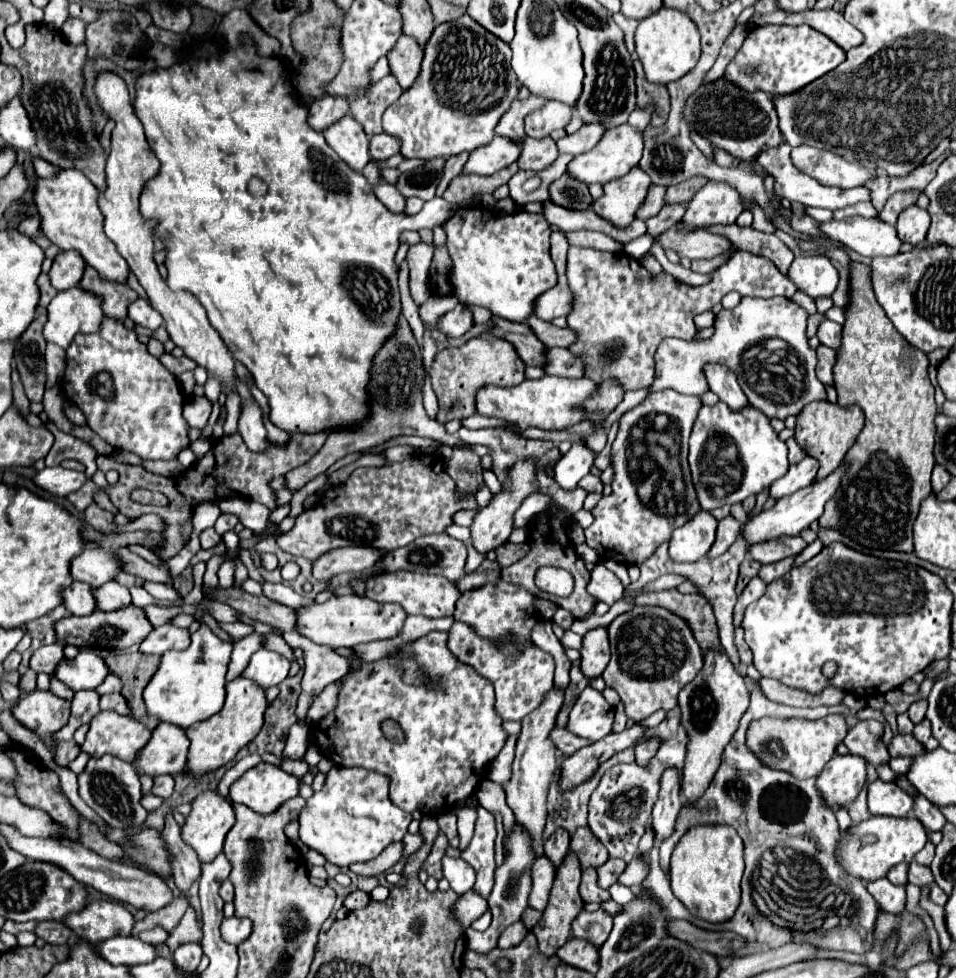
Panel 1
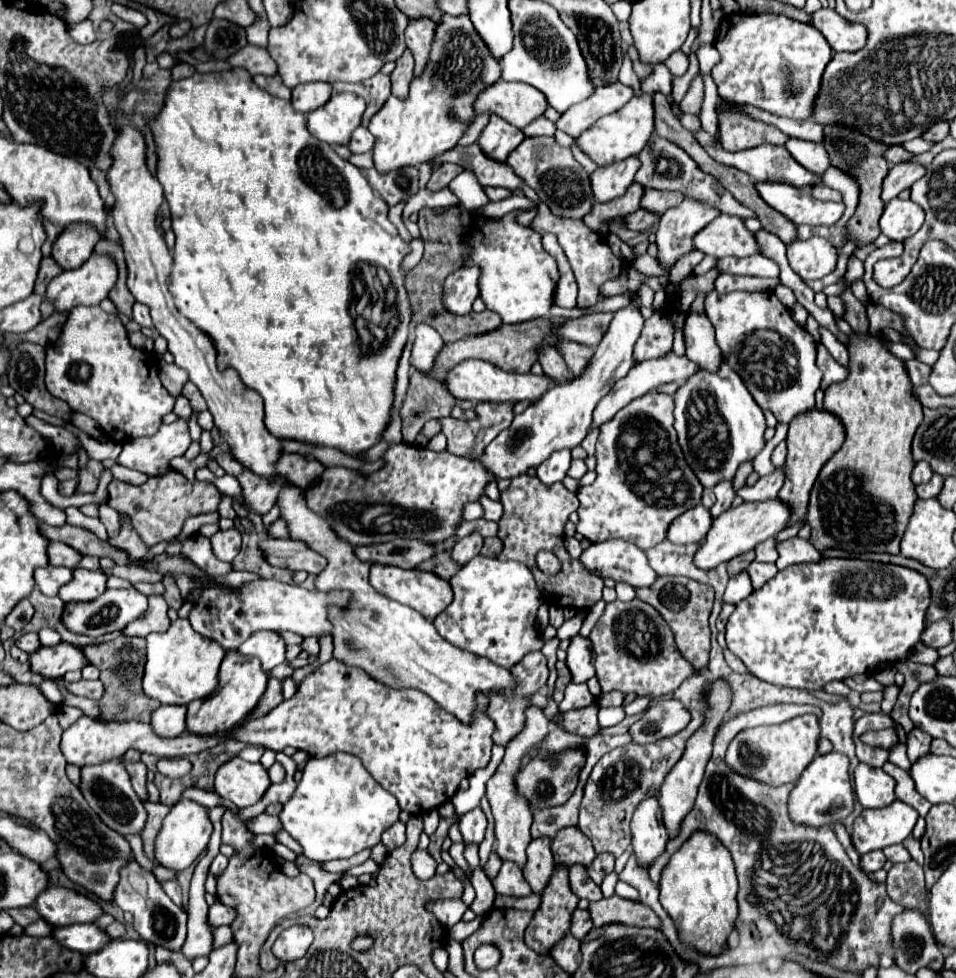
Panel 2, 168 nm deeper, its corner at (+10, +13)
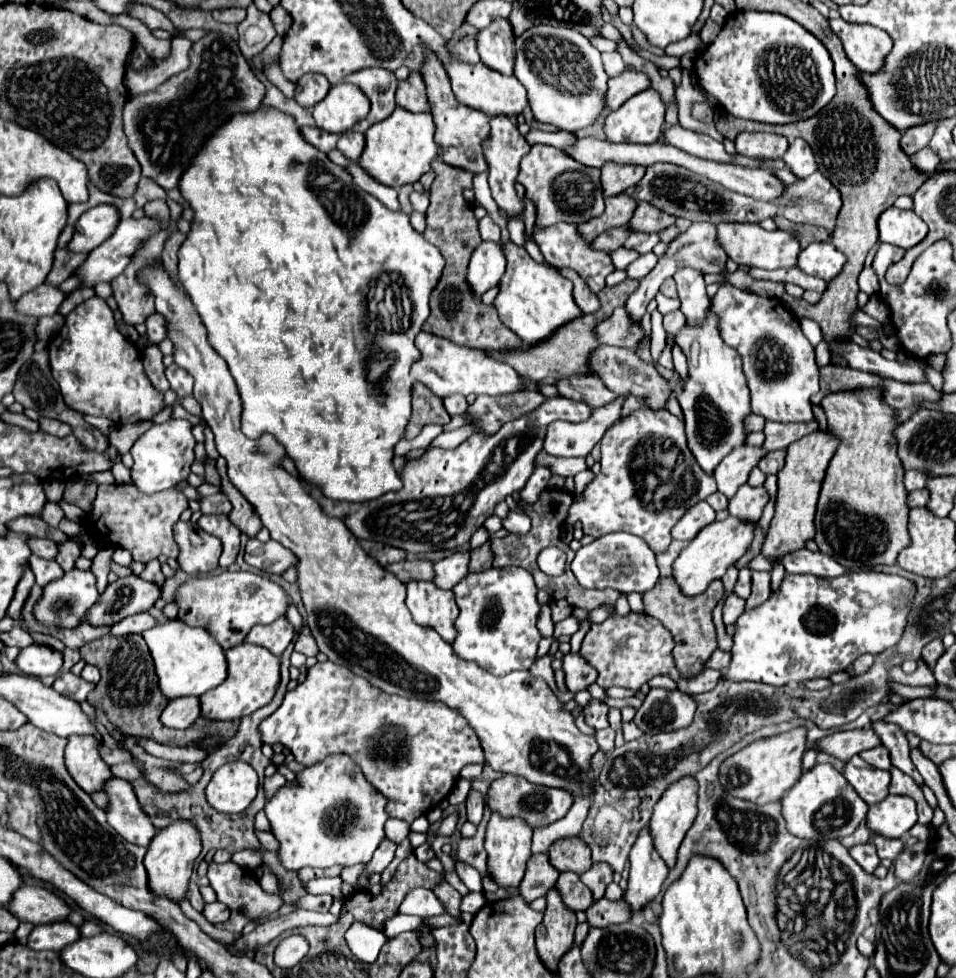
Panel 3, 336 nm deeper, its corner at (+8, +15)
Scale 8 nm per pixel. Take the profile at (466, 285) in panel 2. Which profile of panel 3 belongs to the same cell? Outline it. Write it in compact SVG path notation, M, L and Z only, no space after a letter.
M480 243L476 251L472 253L470 265L468 265L468 275L466 281L470 285L470 291L474 297L480 297L488 289L496 287L500 277L504 275L504 255L498 243Z

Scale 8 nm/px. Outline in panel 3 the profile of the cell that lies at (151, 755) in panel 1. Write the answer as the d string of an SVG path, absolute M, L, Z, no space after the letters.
M182 697L172 699L162 711L160 721L172 729L186 729L200 717L200 701L198 697Z

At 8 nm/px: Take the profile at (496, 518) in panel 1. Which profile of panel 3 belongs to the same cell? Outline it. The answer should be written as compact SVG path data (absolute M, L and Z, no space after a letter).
M454 551L452 555L438 561L434 565L436 587L452 589L468 573L468 563L470 563L470 551Z

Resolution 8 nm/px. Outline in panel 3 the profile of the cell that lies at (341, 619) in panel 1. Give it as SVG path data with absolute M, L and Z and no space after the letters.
M224 571L214 577L194 577L180 585L176 593L180 619L190 627L206 629L222 649L236 647L244 641L254 625L268 625L286 617L290 595L278 583L256 573L230 573Z

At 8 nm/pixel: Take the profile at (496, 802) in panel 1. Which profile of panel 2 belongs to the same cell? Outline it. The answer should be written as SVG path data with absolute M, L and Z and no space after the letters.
M492 852L489 856L488 862L482 869L487 877L492 880L496 877L502 865L502 859L500 859L500 857L498 857L495 852Z

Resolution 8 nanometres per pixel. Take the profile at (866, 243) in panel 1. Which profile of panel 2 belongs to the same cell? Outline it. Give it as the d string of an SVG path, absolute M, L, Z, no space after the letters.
M756 183L758 195L796 225L834 225L844 205L834 201L818 201L810 191L802 191L788 183Z

